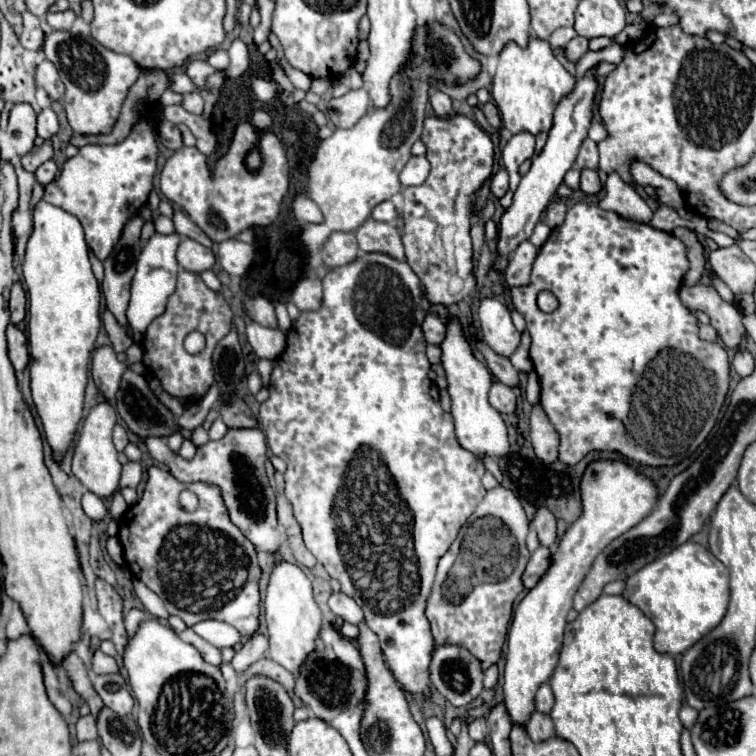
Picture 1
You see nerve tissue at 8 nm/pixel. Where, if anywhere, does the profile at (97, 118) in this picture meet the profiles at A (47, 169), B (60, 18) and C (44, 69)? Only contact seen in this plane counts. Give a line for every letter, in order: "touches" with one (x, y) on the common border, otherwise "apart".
A: apart
B: touches (60, 30)
C: touches (59, 76)

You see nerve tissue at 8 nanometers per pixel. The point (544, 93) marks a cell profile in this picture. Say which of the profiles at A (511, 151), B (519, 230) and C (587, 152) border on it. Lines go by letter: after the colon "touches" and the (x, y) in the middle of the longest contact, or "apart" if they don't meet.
A: touches (521, 131)
B: touches (557, 104)
C: apart

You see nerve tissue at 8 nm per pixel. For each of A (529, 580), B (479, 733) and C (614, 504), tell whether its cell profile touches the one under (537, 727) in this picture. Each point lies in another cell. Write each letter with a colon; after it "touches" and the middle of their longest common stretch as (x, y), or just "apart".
A: apart
B: apart
C: touches (528, 717)

